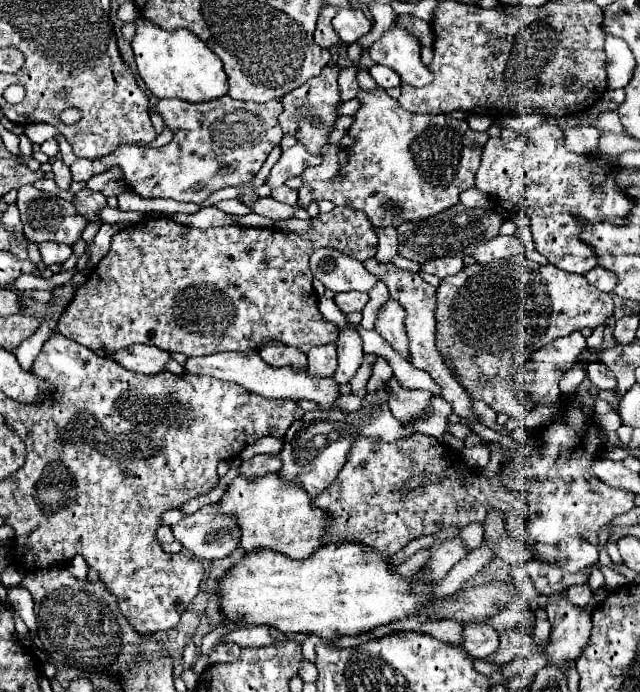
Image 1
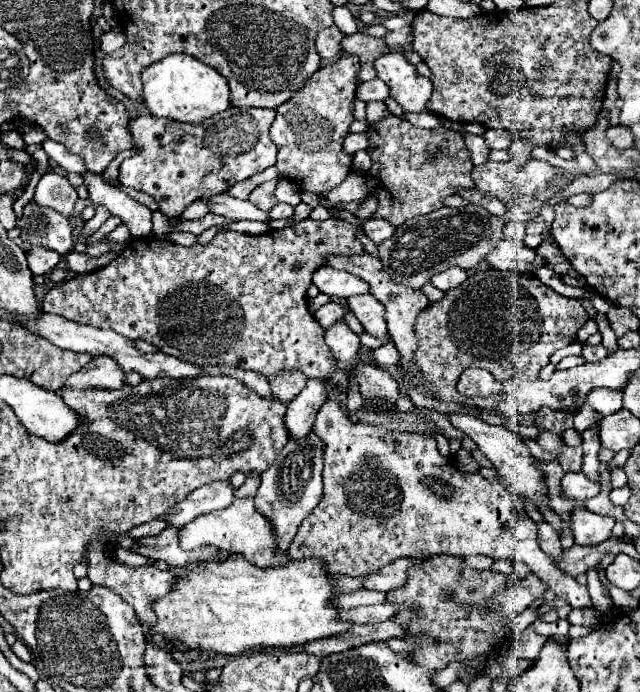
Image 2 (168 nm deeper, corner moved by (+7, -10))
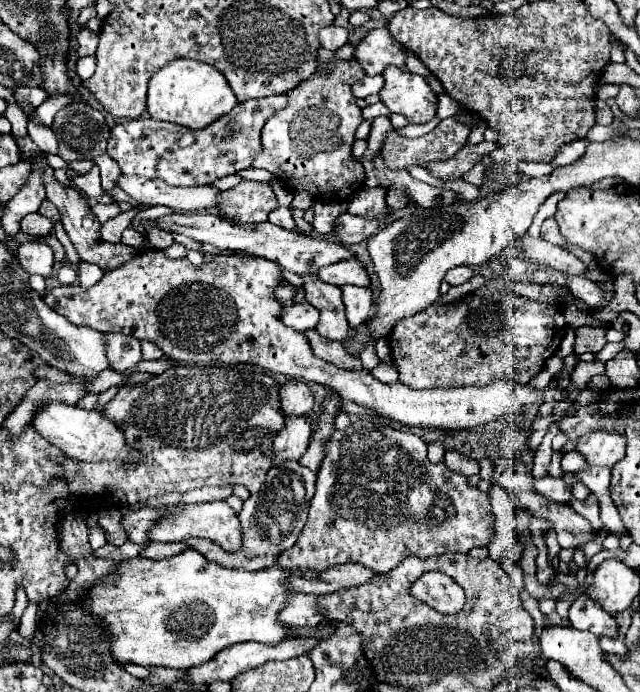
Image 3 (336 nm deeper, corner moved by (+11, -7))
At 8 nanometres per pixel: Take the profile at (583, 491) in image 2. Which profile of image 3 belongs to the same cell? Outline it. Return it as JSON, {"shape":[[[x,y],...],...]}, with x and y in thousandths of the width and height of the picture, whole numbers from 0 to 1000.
{"shape":[[[864,689],[836,692],[833,707],[839,707],[839,712],[845,712],[864,727],[886,727],[892,721],[892,707],[883,704],[880,692],[864,692]]]}

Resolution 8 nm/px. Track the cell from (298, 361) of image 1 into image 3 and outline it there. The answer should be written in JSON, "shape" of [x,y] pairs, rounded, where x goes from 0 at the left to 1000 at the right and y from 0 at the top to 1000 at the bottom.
{"shape":[[[448,551],[439,556],[439,588],[442,594],[461,600],[483,600],[489,594],[489,571],[480,553],[470,551]]]}

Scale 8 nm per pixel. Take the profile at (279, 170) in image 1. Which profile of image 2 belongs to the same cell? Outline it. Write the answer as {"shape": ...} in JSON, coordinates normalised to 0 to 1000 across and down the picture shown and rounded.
{"shape":[[[433,260],[411,263],[408,269],[402,269],[402,272],[389,280],[389,292],[395,292],[402,301],[420,306],[420,303],[427,301],[427,295],[433,295],[433,286],[430,286],[430,269],[433,269]]]}

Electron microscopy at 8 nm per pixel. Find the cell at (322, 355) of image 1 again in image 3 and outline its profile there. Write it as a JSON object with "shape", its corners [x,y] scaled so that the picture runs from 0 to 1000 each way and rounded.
{"shape":[[[445,603],[445,620],[427,637],[427,672],[442,666],[467,666],[480,652],[486,632],[486,611],[480,603]]]}

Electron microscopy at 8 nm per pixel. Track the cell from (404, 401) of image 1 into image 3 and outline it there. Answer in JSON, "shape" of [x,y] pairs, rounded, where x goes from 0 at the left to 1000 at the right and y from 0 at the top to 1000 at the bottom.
{"shape":[[[480,475],[477,487],[489,504],[489,510],[495,510],[495,516],[502,516],[505,522],[514,522],[517,527],[530,530],[530,533],[545,533],[545,536],[567,536],[567,527],[558,516],[542,513],[536,496],[523,496],[523,493],[508,493],[508,487],[502,487],[495,481],[495,475]]]}

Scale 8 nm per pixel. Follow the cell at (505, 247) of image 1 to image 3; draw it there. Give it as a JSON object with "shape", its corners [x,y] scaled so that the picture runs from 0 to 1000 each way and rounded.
{"shape":[[[814,342],[811,348],[814,348],[811,354],[814,366],[836,383],[858,383],[870,392],[892,395],[892,397],[914,397],[920,389],[911,377],[905,377],[895,366],[883,363],[880,357],[833,342]]]}

